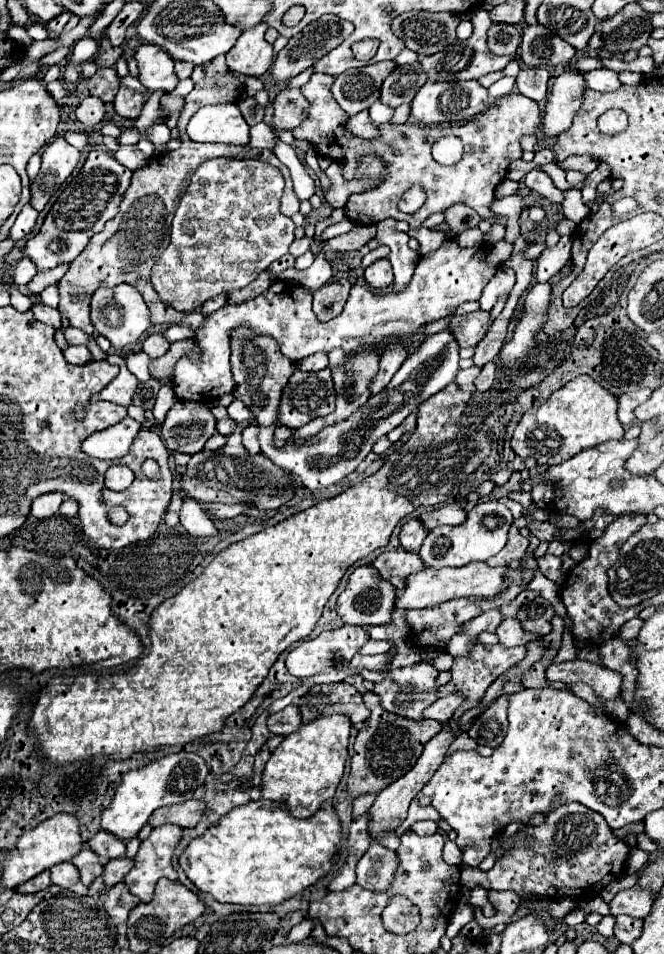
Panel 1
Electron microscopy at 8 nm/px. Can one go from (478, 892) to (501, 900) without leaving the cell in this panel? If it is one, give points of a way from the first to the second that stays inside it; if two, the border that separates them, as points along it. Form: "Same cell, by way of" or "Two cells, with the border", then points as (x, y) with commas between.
Two cells, with the border (478, 910), (483, 912), (487, 917), (491, 917), (496, 912), (492, 907), (492, 904), (488, 900), (488, 891)

